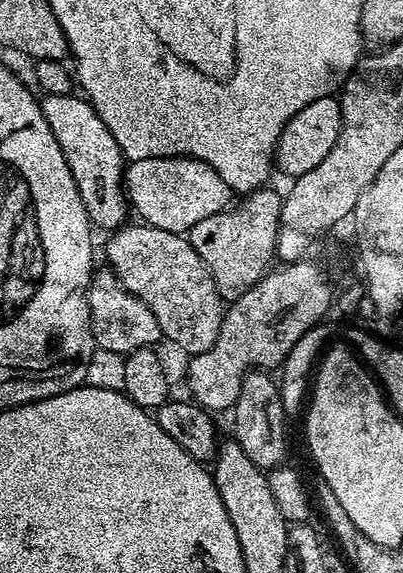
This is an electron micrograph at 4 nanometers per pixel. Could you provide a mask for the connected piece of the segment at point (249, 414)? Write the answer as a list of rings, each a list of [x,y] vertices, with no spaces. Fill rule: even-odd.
[[[259,368],[245,374],[231,415],[232,422],[236,425],[234,441],[242,448],[242,452],[246,452],[246,456],[250,456],[250,460],[254,460],[257,468],[265,472],[285,465],[287,458],[284,457],[288,454],[288,442],[284,439],[286,413],[277,379],[272,379],[272,376]]]

